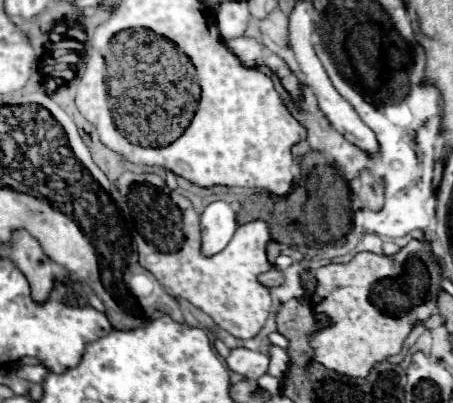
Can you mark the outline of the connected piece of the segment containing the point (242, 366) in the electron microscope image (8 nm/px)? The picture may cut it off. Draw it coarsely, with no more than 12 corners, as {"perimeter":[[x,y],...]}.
{"perimeter":[[236,347],[226,357],[234,373],[256,381],[266,373],[268,357]]}

